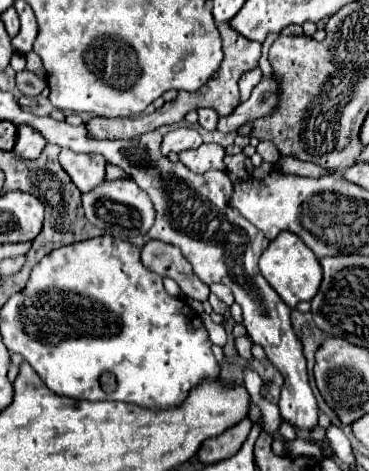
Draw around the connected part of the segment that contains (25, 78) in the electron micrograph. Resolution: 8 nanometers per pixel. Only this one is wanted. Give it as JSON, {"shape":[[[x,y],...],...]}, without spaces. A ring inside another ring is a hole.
{"shape":[[[20,71],[16,75],[16,85],[18,85],[18,89],[20,89],[22,95],[26,95],[26,97],[38,97],[44,91],[44,87],[46,87],[46,79],[40,79],[32,71]]]}

